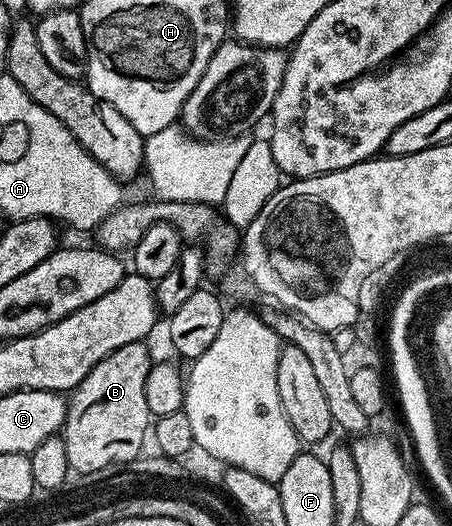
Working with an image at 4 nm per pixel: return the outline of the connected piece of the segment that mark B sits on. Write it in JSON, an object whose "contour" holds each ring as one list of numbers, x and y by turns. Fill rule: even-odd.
{"contour":[[138,341,117,347,117,351,105,355,105,359,101,359,101,363,97,363,70,394,61,436,65,443,67,468,72,474,99,475,112,467,127,467,142,451,143,440,146,437,148,440,153,425,149,403,145,403,145,379,153,358,145,346,143,341]]}

